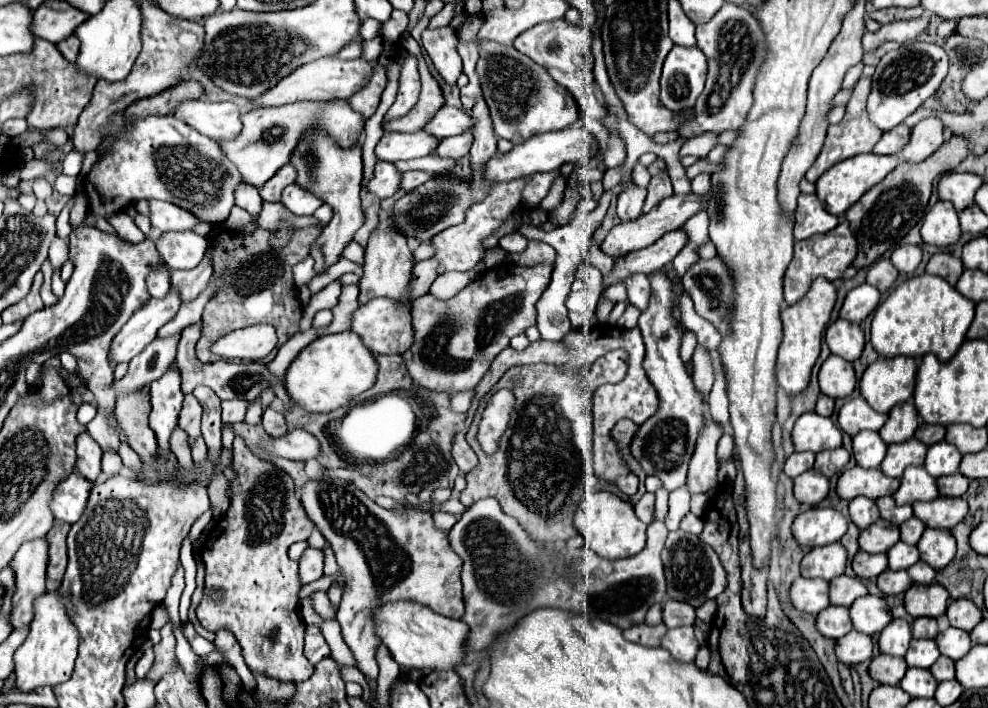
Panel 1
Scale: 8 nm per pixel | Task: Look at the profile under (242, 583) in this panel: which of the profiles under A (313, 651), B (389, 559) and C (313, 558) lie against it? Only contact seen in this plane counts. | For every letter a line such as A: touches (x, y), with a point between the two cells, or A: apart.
A: touches (303, 648)
B: touches (307, 514)
C: touches (299, 574)

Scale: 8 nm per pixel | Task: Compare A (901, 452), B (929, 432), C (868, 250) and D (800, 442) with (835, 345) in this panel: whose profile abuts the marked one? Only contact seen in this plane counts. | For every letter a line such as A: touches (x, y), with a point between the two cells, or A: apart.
A: apart
B: apart
C: apart
D: apart

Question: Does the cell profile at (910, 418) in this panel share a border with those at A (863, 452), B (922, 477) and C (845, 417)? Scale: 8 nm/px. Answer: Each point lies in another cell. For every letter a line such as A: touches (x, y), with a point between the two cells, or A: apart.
A: touches (882, 439)
B: apart
C: touches (884, 423)

